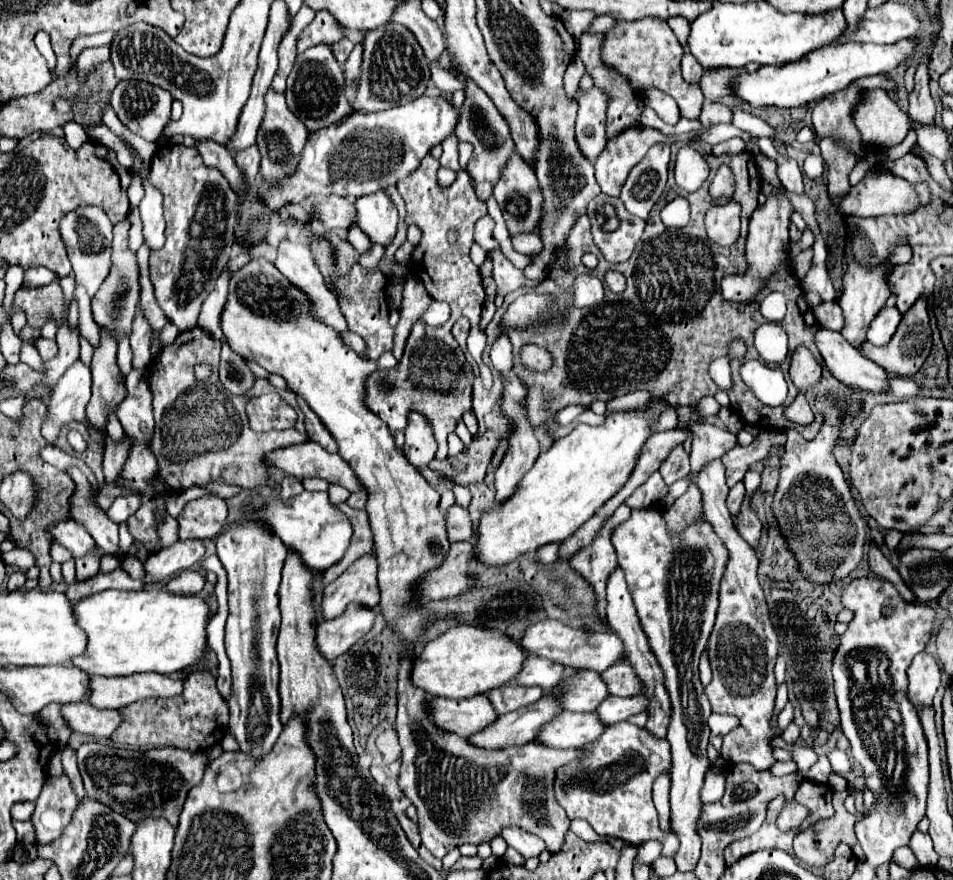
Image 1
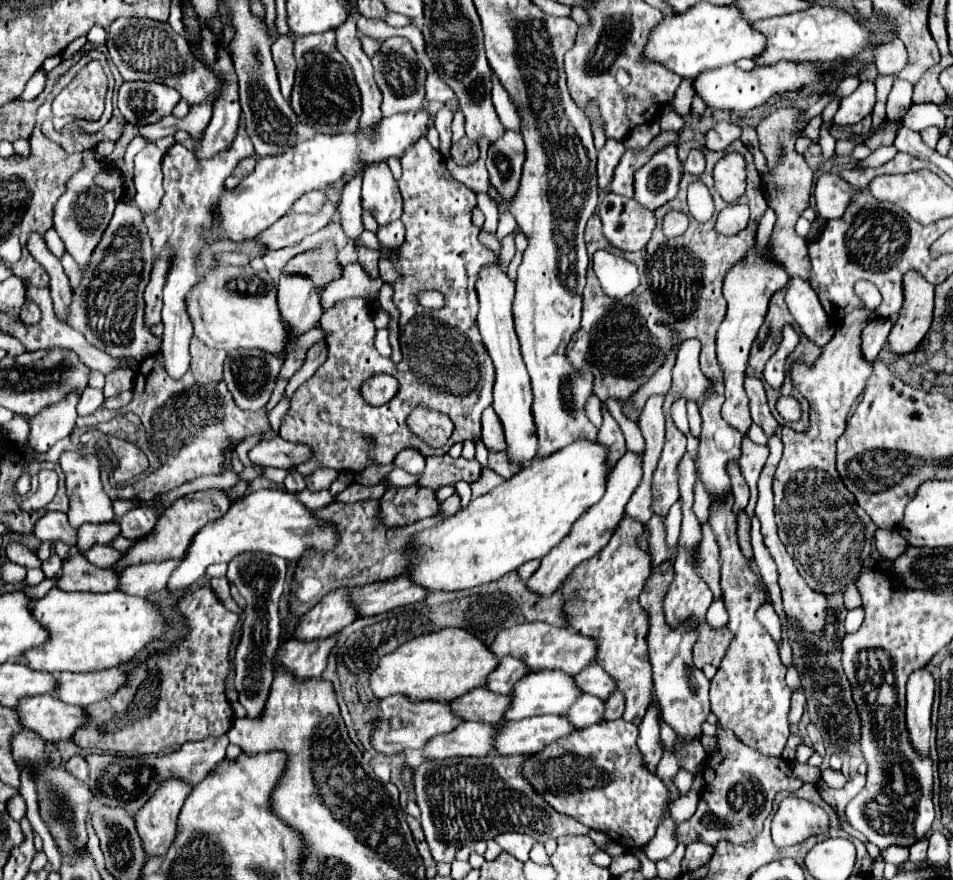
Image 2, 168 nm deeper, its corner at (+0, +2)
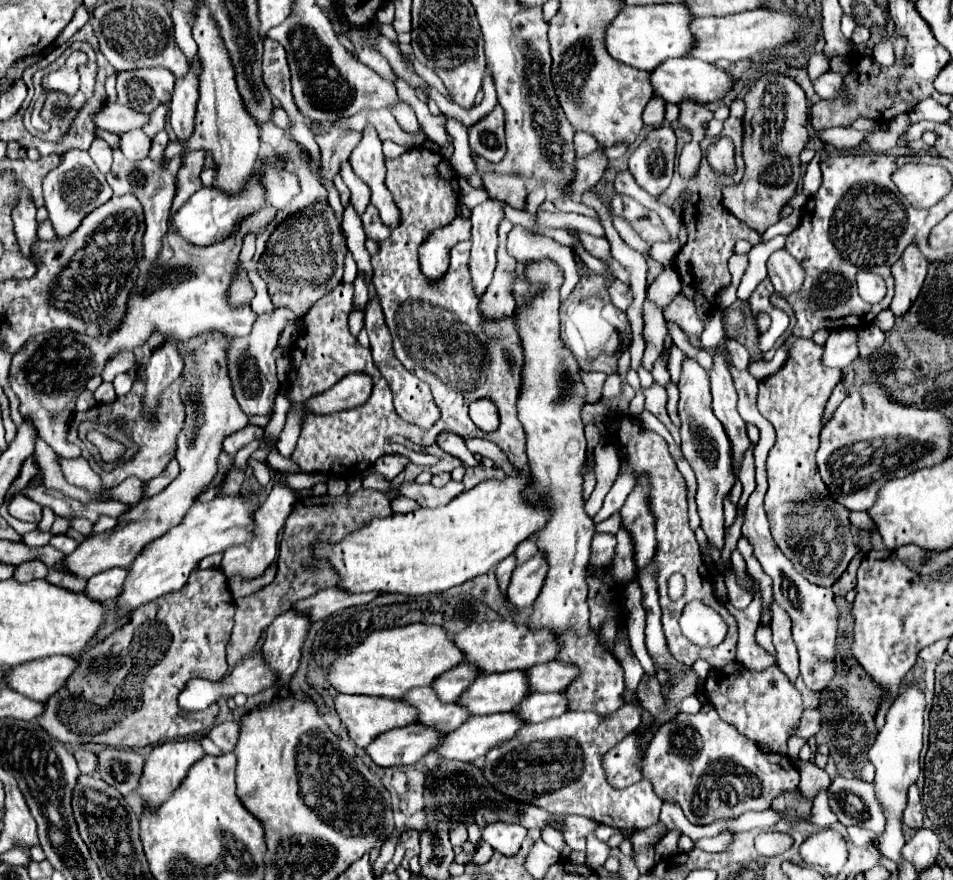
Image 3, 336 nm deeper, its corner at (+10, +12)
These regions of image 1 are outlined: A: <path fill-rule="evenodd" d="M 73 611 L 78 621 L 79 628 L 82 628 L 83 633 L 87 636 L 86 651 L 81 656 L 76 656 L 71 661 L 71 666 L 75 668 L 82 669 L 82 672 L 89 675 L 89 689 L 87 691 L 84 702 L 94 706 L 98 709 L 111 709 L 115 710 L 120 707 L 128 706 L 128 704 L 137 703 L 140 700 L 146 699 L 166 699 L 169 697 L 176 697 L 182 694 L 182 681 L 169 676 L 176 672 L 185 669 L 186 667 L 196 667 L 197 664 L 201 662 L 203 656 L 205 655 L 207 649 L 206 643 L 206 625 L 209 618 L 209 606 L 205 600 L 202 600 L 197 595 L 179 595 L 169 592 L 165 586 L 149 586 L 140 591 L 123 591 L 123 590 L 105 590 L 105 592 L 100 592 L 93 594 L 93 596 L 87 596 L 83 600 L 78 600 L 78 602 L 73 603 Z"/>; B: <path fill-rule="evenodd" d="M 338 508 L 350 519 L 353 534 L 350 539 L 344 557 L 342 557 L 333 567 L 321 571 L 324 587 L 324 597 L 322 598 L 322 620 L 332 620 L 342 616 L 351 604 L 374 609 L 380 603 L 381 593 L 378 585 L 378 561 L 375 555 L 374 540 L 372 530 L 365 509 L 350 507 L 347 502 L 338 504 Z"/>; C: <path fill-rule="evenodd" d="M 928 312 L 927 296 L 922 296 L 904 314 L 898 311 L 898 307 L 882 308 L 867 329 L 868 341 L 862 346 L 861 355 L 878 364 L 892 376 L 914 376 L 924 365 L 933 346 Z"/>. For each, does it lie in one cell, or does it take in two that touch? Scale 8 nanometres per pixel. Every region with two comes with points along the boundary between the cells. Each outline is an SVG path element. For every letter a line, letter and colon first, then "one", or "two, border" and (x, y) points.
A: two, border (168, 675), (159, 674), (156, 671), (137, 671), (126, 675), (94, 675), (89, 677)
B: two, border (374, 555), (372, 553), (362, 555), (325, 586)
C: two, border (903, 314), (888, 341), (882, 345), (873, 346), (869, 340)

